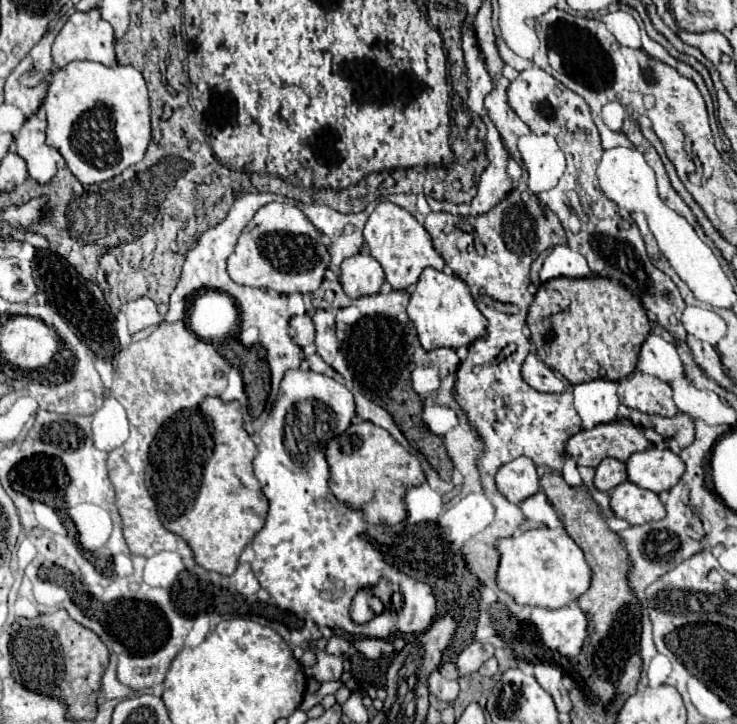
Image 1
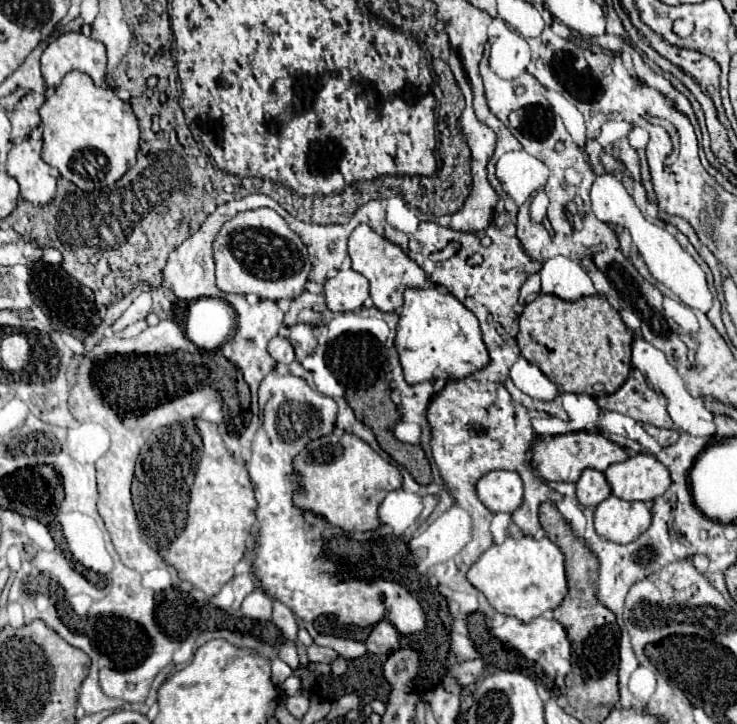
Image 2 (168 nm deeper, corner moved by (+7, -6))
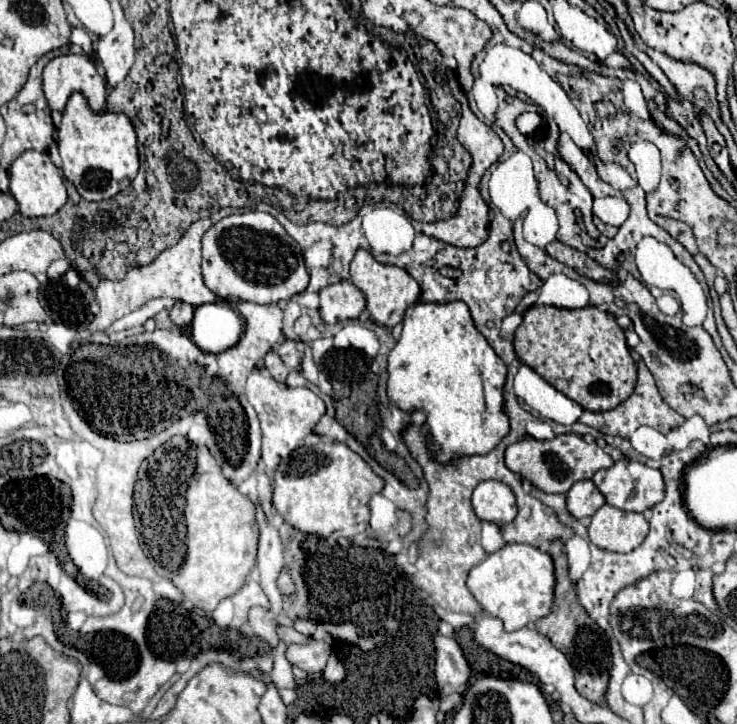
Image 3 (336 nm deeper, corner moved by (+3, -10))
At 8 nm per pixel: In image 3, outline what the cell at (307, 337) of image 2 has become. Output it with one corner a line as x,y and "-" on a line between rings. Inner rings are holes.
285,340
281,346
275,348
279,352
279,356
285,360
285,364
291,370
299,370
301,368
301,360
303,360
303,352
299,348
299,340

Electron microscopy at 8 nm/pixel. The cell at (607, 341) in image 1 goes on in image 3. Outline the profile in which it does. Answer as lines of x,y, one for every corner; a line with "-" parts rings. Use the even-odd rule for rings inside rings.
531,306
525,312
521,326
515,330
515,352
517,358
541,374
553,388
563,392
567,398
579,402
585,410
603,412
611,410
633,394
637,382
637,366
631,358
625,334
617,324
615,316
601,312
597,306
585,306
579,310
565,310
557,306

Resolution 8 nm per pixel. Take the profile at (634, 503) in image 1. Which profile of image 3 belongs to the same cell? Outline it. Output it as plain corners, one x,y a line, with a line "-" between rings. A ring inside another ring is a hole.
601,506
589,524
589,540
603,550
631,552
649,532
649,522
639,512
625,512
615,506

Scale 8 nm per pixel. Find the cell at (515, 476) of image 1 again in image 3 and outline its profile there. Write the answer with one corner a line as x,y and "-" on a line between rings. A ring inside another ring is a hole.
485,480
473,490
473,510
481,520
505,526
517,516
515,494
505,482

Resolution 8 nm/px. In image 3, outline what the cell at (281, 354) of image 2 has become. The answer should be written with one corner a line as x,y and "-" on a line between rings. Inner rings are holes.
269,352
265,356
265,366
267,370
271,372
271,376
277,380
277,382
285,382
287,374
289,374
289,368
285,366
285,362
281,360
281,356
277,352

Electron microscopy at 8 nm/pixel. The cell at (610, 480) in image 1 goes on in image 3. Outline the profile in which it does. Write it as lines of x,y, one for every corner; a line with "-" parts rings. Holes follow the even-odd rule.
581,480
567,492
567,510
577,520
589,520
603,504
605,496
591,480

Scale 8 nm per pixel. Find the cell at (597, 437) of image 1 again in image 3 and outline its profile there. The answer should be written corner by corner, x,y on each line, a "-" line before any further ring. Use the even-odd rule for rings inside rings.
561,434
553,440
535,440
527,436
521,442
511,444
505,452
505,464
509,470
519,474
521,478
531,480
531,484
537,486
539,490
549,494
555,494
555,492
563,494
563,492
569,492
573,482
593,478
595,472
603,468
611,468
613,458
597,442
585,442
577,434

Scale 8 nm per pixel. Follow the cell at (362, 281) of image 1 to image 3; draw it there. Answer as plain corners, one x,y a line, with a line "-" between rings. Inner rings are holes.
351,280
329,284
319,292
319,296
321,296
319,312
325,324
337,324
339,320
359,318
367,304
365,294

